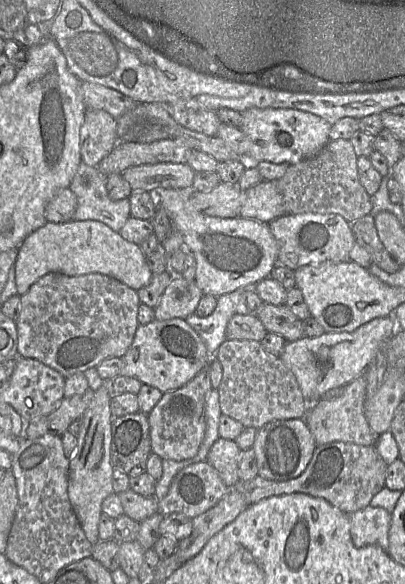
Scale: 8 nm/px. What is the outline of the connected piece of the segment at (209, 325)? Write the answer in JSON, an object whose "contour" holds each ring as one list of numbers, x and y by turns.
{"contour":[[242,287,218,296,216,308,209,316,200,317,193,313,185,318,204,342,209,354,209,364,212,358,215,358,220,345,226,340,227,324,235,314,237,303,245,289,254,289,254,287]]}

